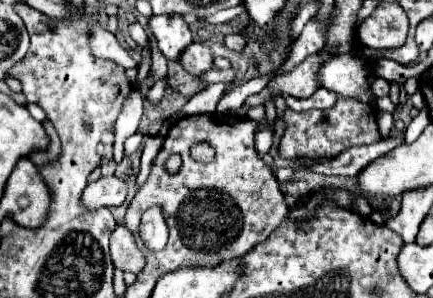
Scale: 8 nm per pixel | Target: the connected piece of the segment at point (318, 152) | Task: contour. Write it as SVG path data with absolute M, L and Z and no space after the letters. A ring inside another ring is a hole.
M337 96L337 102L329 110L311 110L311 112L283 112L285 132L279 142L279 156L287 160L303 160L307 156L317 158L335 158L343 150L351 146L363 146L377 142L379 128L377 128L377 110L373 104L361 102L357 98Z

